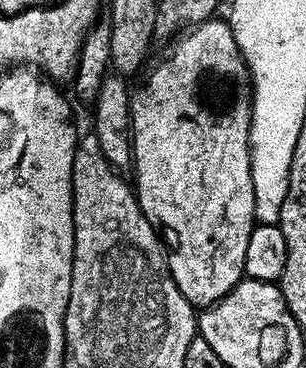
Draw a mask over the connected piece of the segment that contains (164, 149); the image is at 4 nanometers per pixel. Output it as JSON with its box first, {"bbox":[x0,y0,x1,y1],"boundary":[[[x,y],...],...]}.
{"bbox":[130,20,256,307],"boundary":[[[218,20],[201,21],[185,30],[173,42],[170,54],[151,71],[150,78],[130,95],[132,188],[140,211],[158,232],[180,295],[195,307],[215,305],[243,280],[248,235],[256,224],[250,162],[254,87],[229,20]]]}

